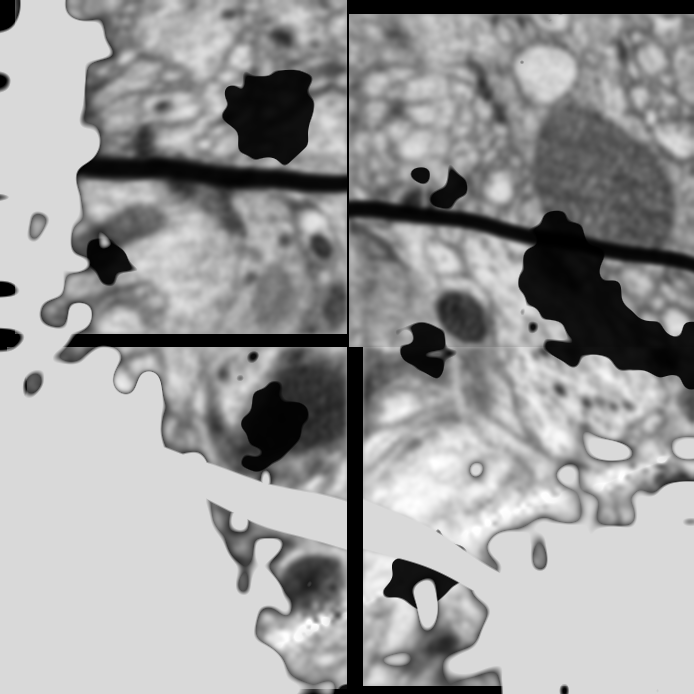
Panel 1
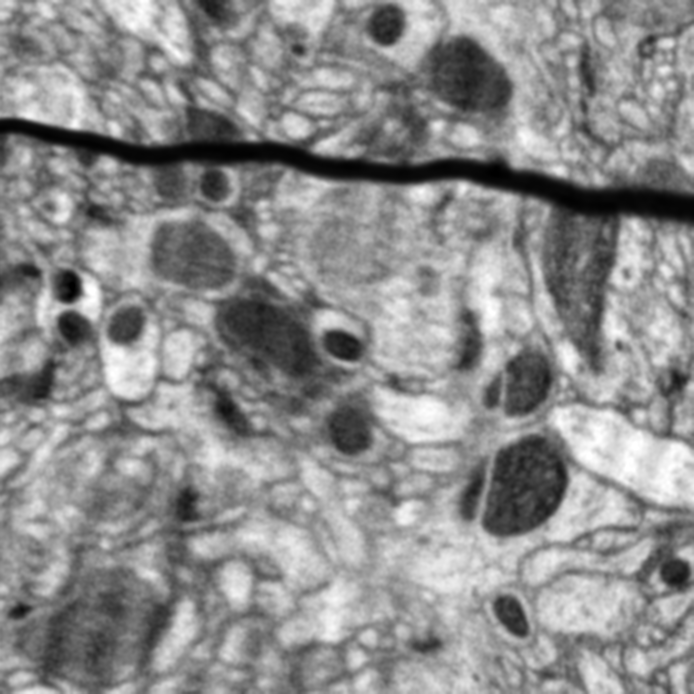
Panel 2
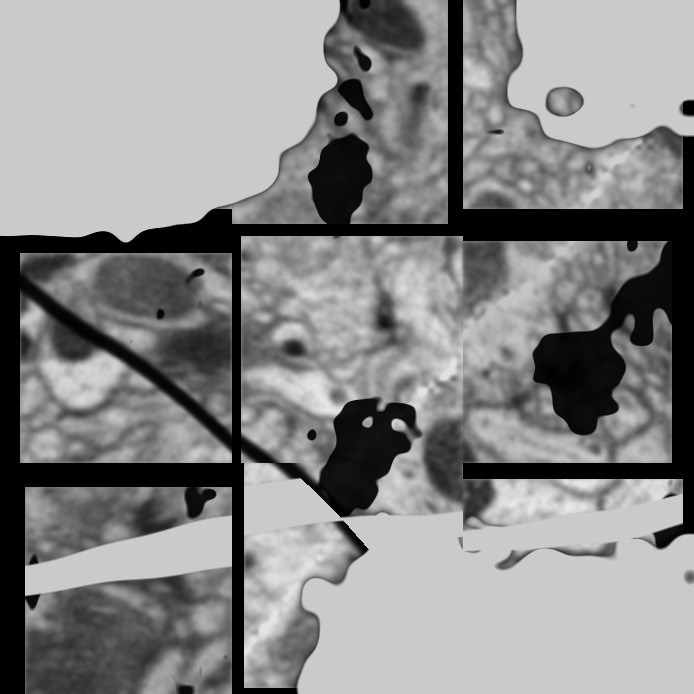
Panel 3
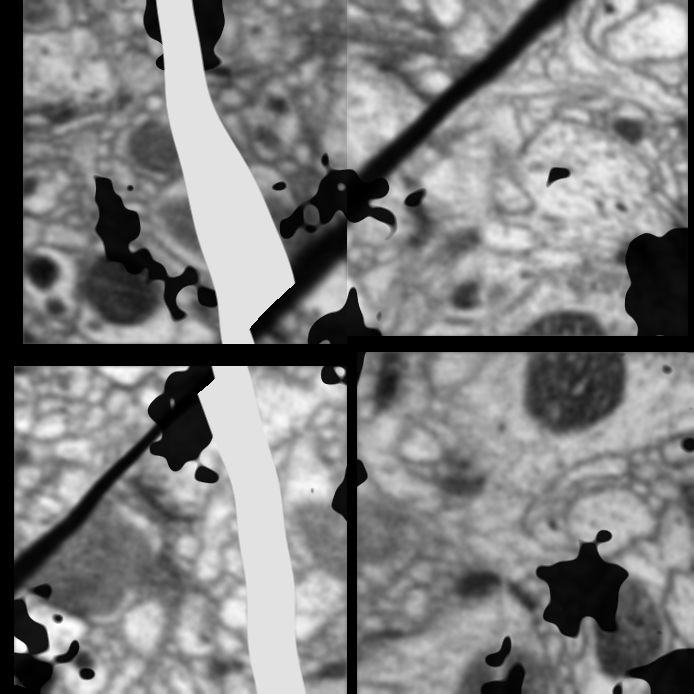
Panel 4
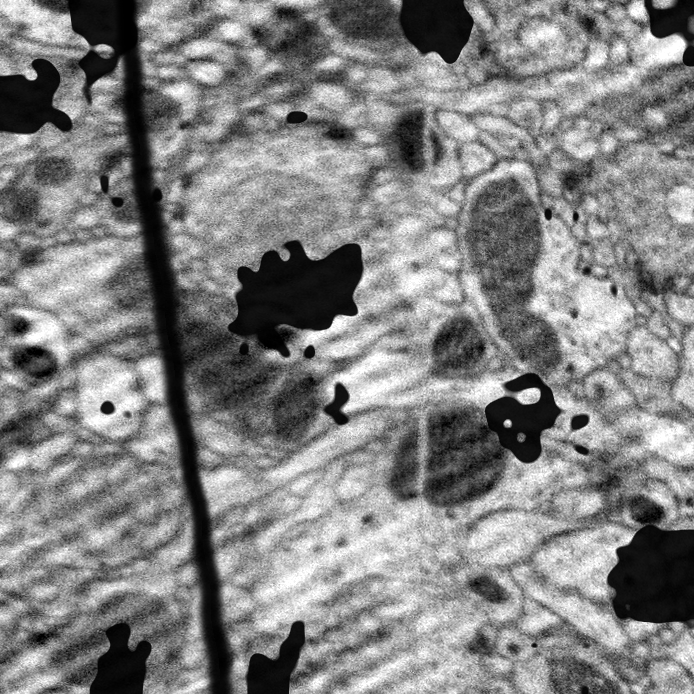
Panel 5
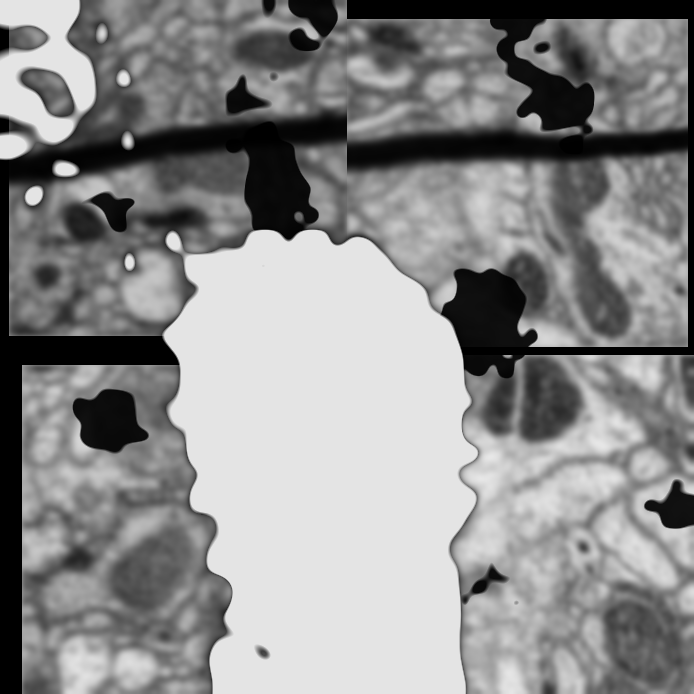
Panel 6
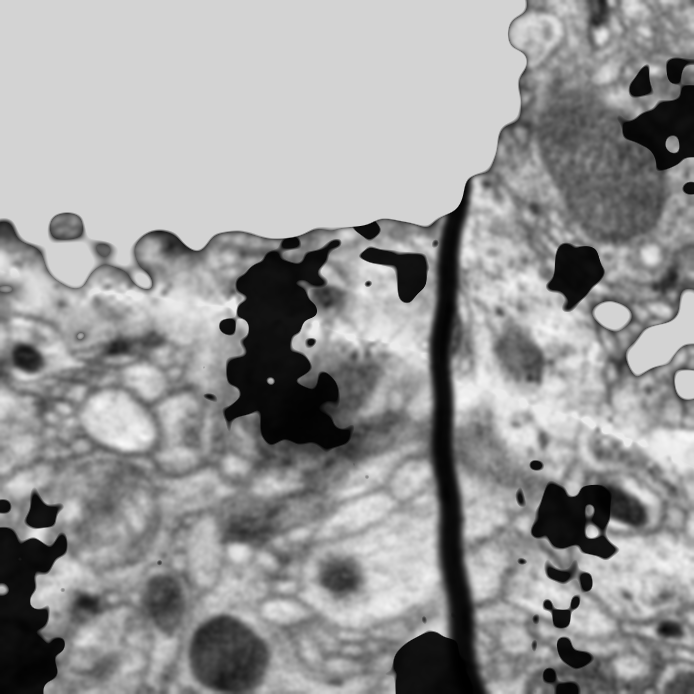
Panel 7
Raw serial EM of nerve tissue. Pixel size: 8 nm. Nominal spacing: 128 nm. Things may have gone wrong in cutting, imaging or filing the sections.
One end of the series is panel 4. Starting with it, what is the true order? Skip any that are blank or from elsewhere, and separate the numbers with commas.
4, 3, 2, 5, 6, 7, 1

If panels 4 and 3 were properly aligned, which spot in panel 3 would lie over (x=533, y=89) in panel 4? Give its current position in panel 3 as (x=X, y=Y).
(x=475, y=157)

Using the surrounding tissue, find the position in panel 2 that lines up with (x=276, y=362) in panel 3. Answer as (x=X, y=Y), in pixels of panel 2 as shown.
(x=315, y=358)

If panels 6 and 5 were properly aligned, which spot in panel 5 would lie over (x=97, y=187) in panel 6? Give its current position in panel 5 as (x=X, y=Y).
(x=44, y=324)

